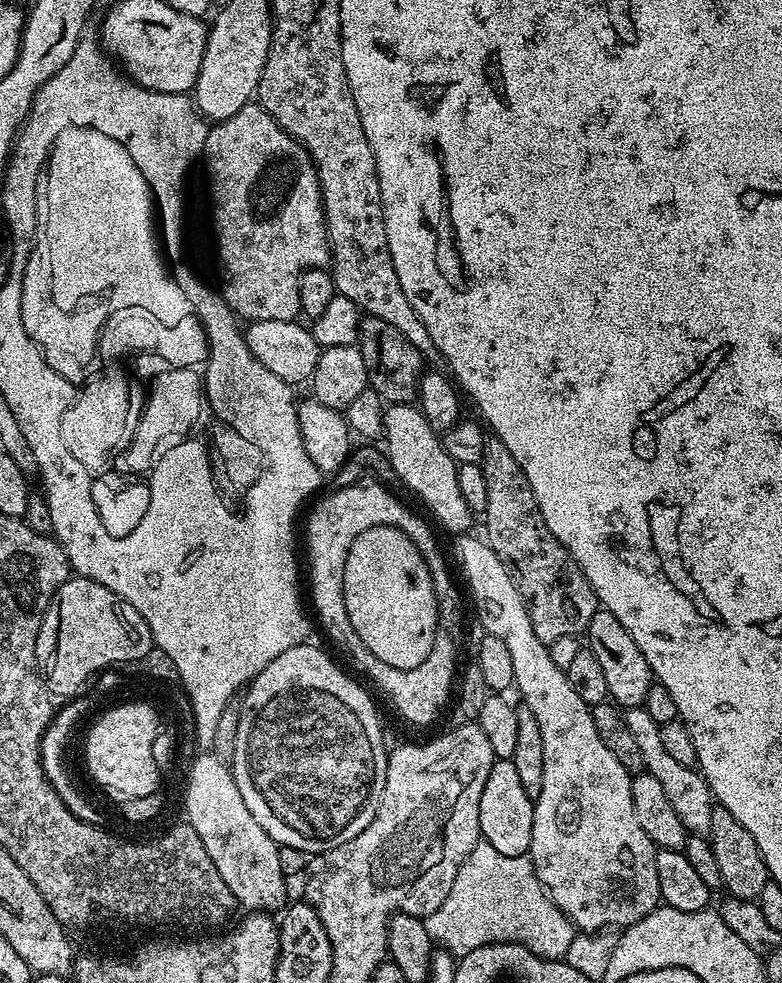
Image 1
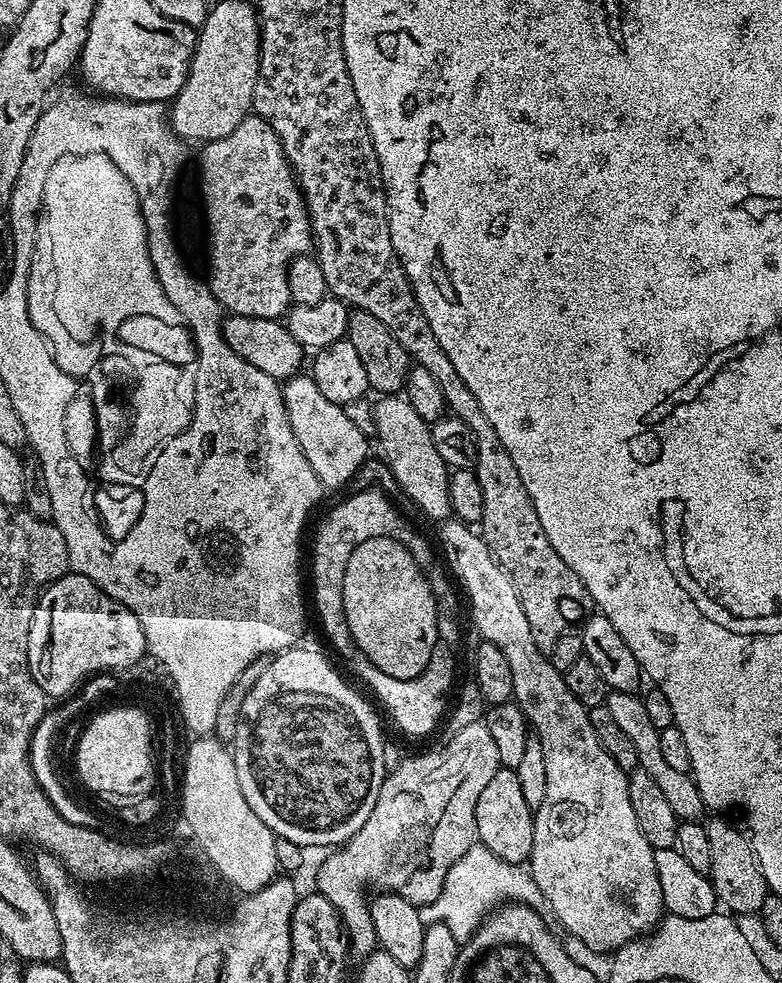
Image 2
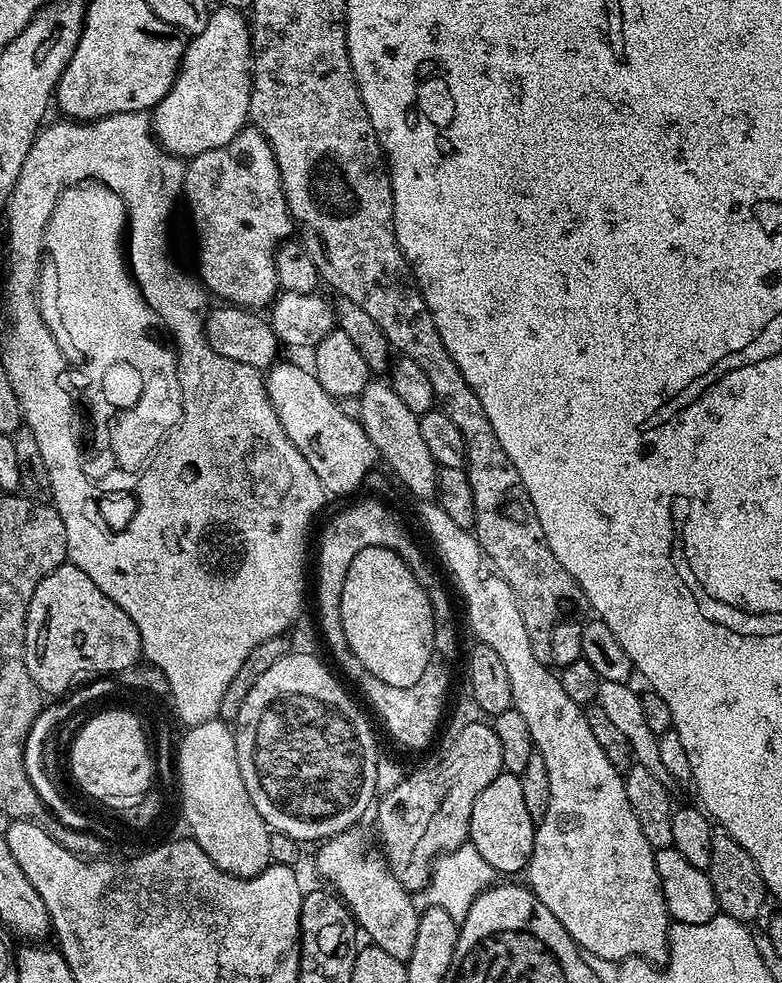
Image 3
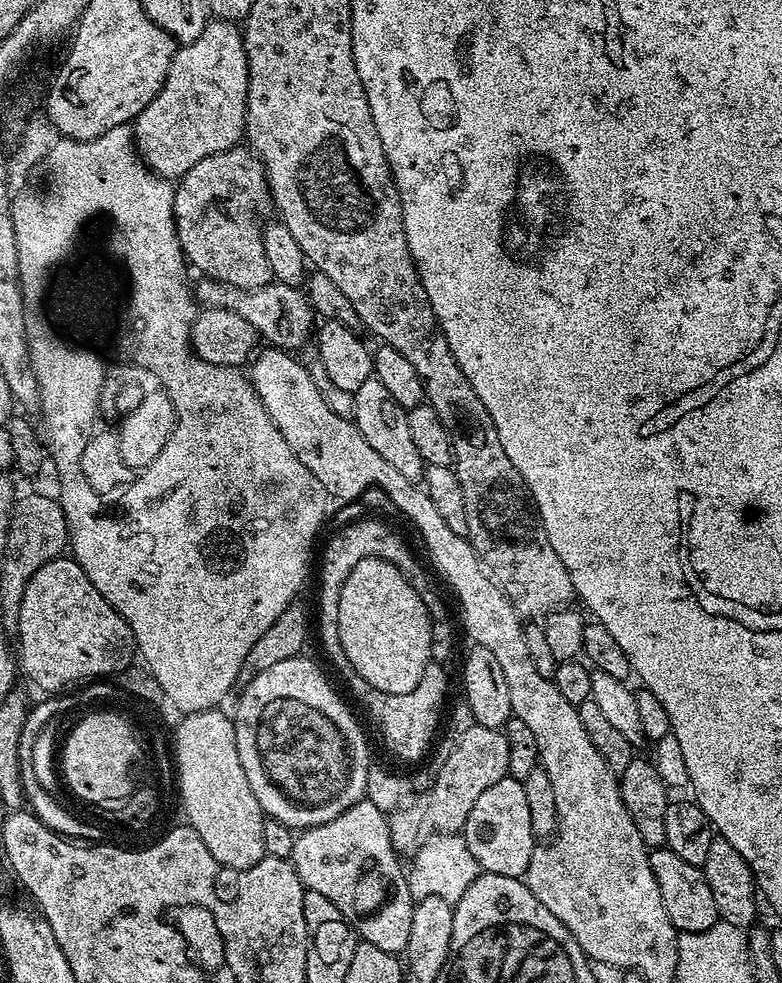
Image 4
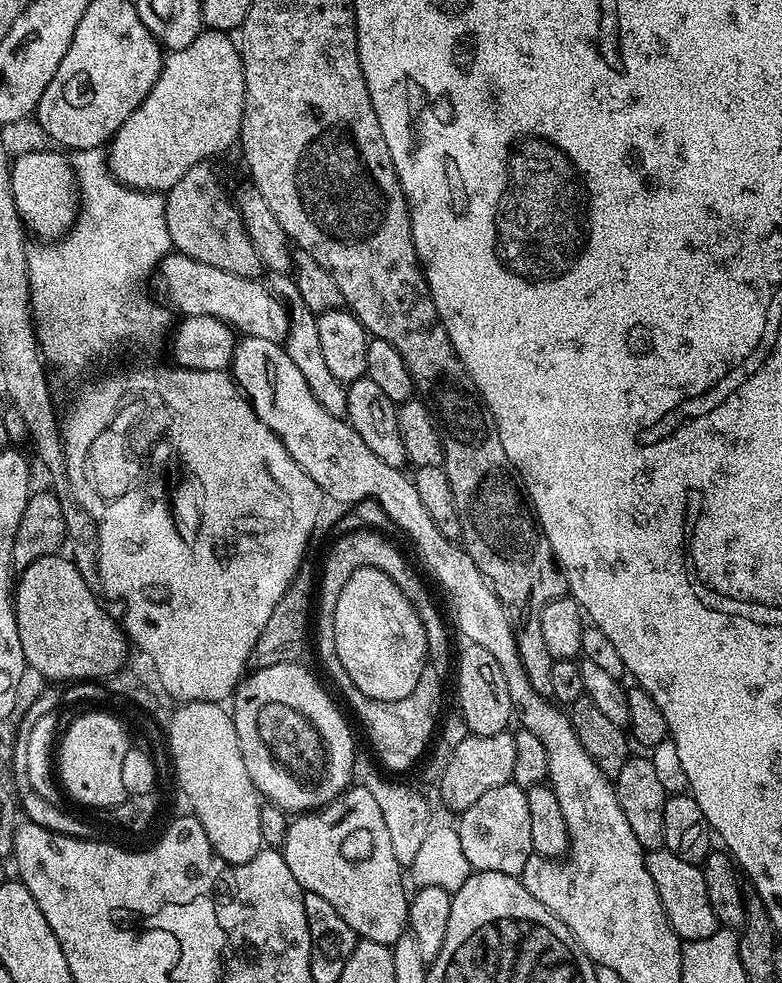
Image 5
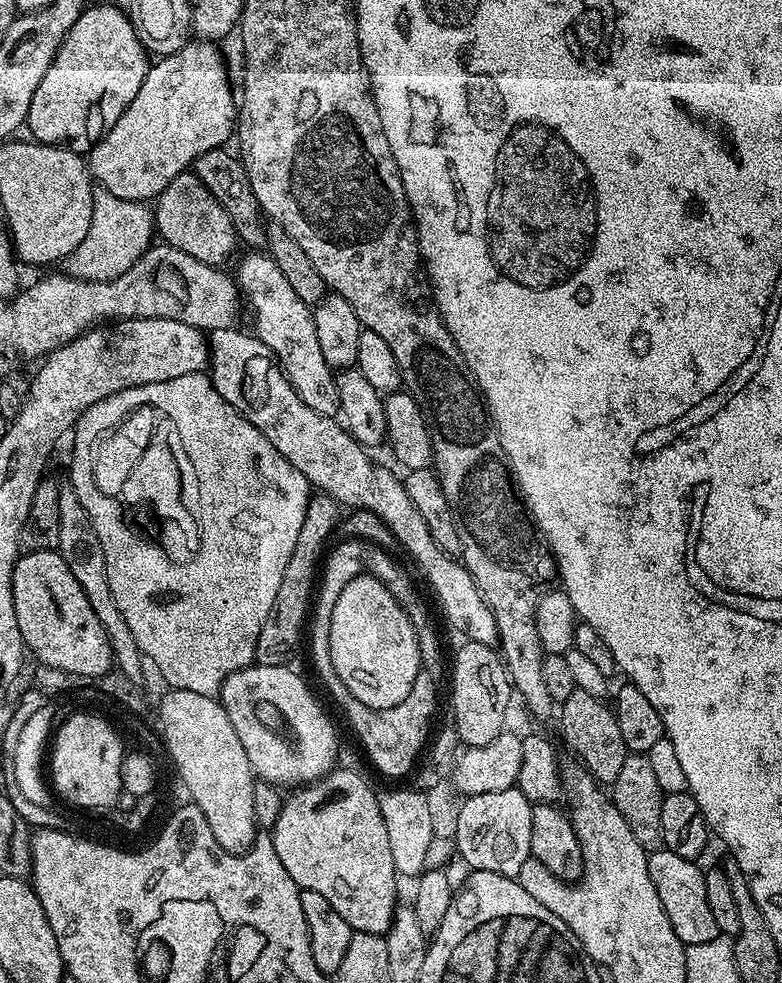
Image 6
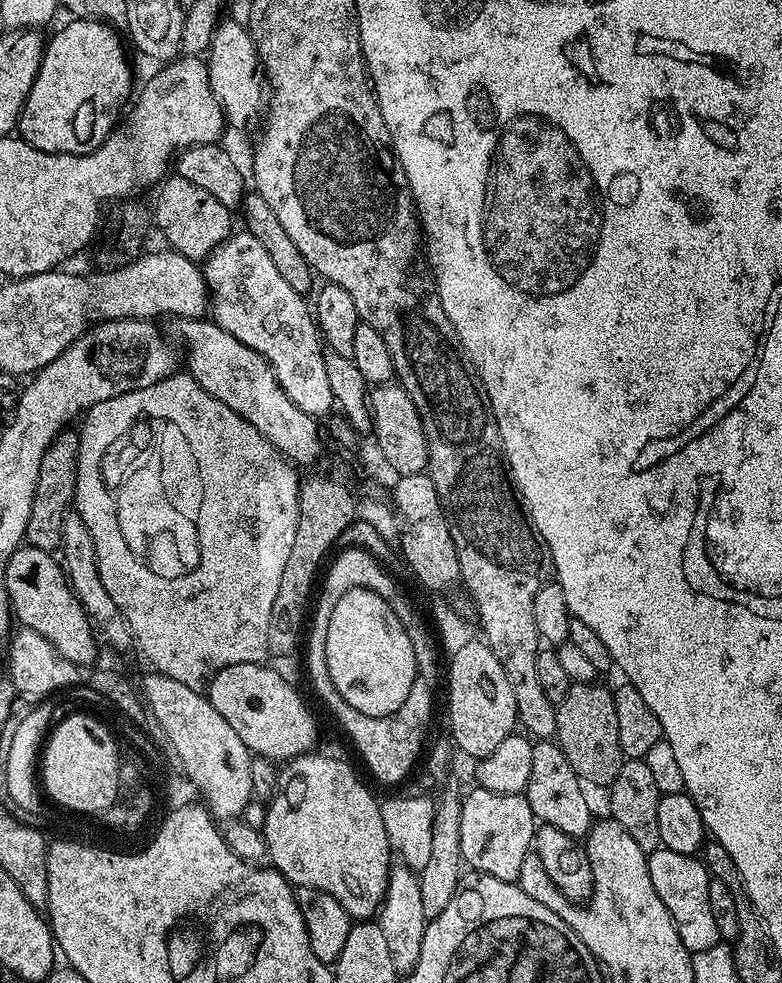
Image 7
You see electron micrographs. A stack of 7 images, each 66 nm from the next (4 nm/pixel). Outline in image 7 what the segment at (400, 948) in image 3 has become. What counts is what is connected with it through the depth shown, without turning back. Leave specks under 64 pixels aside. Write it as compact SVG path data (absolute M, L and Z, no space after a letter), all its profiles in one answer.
M316 755L295 757L279 769L276 792L267 801L268 813L262 823L264 841L268 847L267 859L289 884L334 894L349 916L364 922L379 913L388 885L388 870L394 864L394 851L380 813L381 801L372 797L371 790L360 781L359 774L346 761L336 756Z

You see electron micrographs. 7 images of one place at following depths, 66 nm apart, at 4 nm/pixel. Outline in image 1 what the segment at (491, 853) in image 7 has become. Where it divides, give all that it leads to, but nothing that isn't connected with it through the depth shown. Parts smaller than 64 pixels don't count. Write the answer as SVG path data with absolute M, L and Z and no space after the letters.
M495 760L490 766L490 778L482 786L482 802L478 802L480 835L486 843L494 846L498 854L528 856L532 847L532 809L534 801L522 790L518 770L511 760Z

